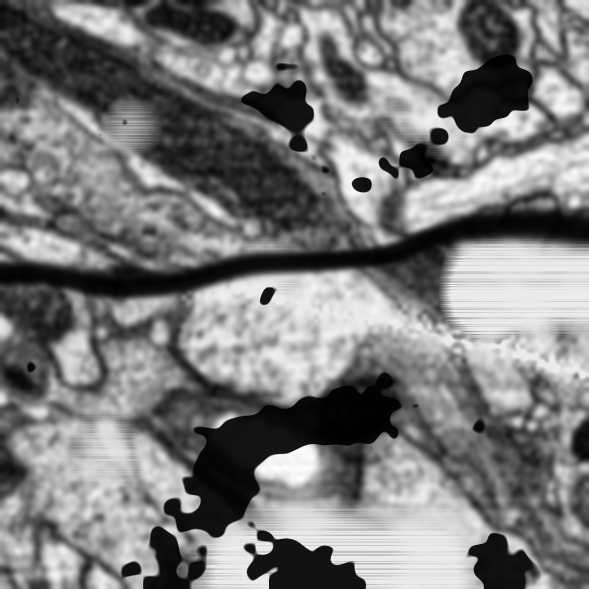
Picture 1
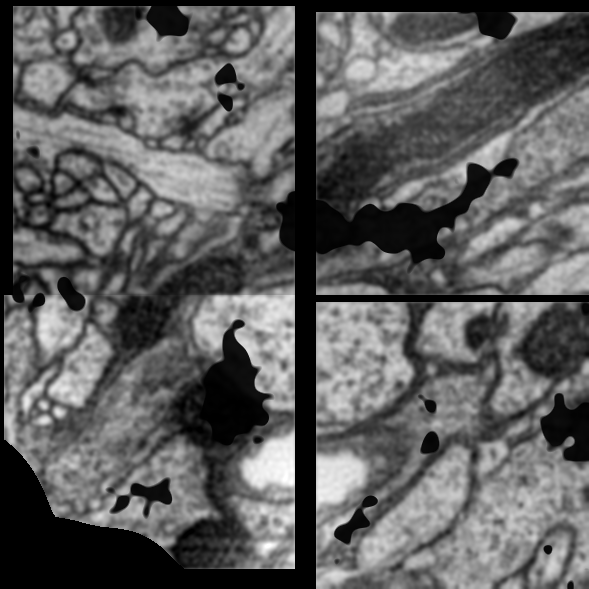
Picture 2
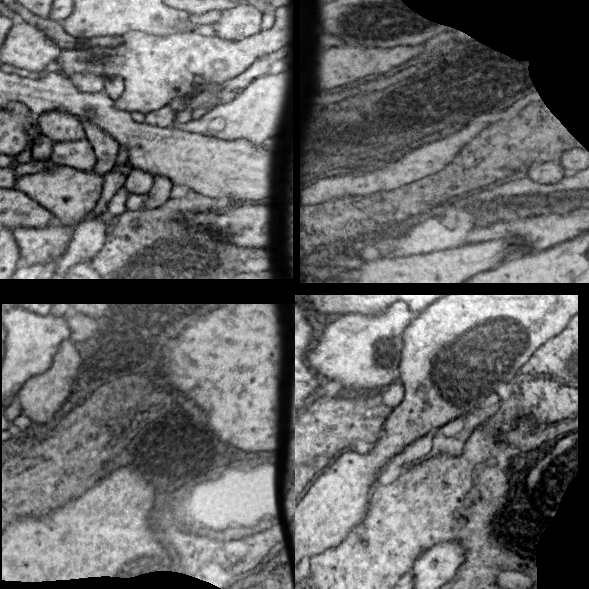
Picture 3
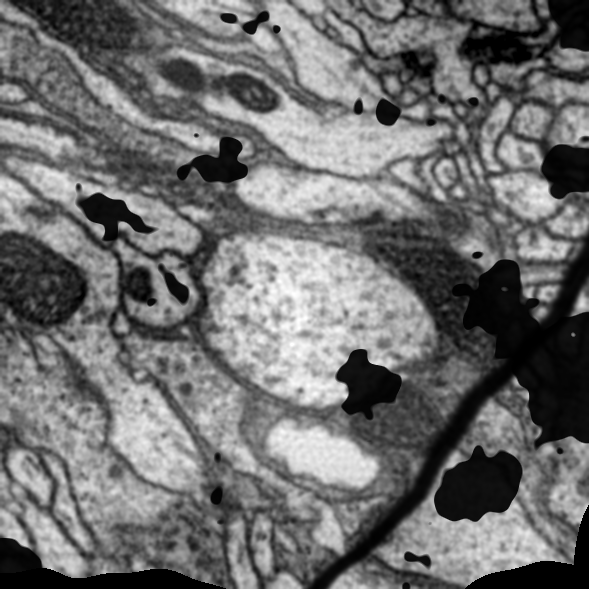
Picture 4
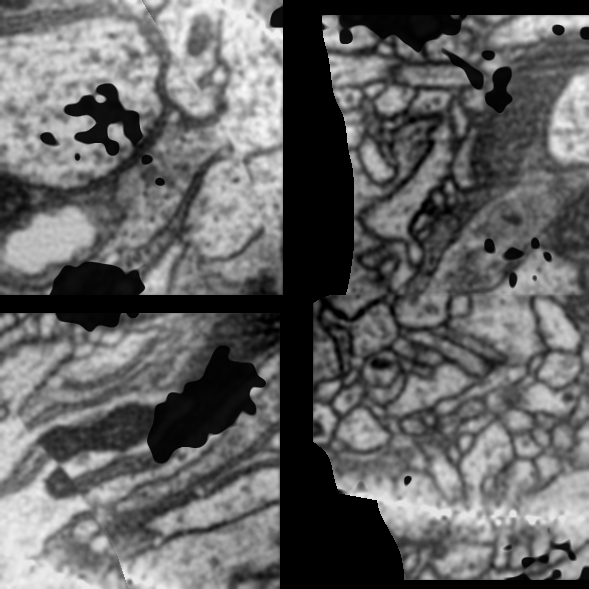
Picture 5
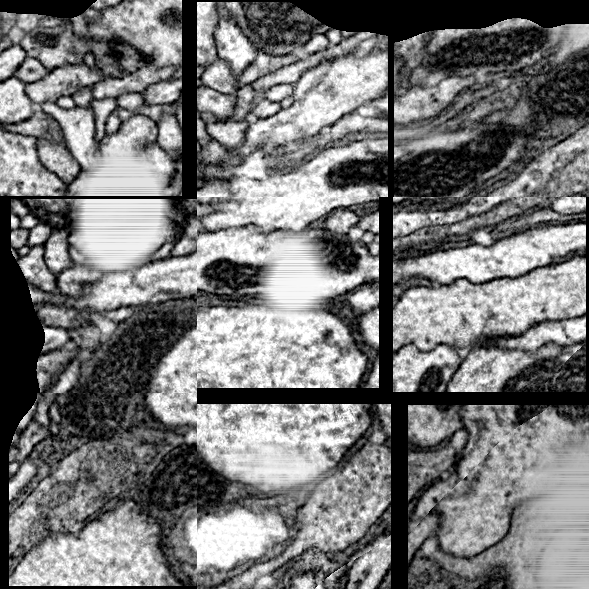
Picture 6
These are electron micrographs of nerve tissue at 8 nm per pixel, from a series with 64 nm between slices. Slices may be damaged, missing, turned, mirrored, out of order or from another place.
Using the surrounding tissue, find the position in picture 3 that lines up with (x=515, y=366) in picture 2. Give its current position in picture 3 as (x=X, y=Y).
(x=424, y=388)

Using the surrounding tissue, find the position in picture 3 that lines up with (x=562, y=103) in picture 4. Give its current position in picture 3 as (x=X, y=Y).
(x=28, y=100)

